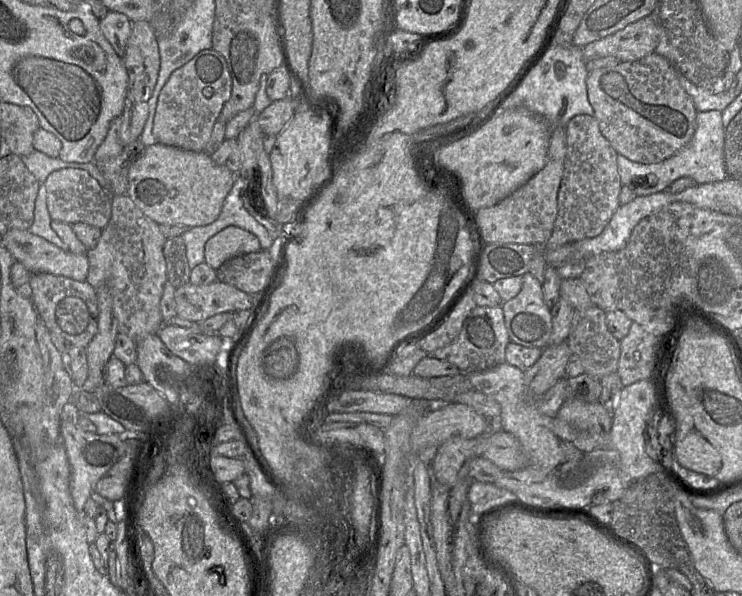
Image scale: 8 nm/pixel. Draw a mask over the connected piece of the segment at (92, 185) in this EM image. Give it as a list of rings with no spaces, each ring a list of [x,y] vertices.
[[[64,168],[52,172],[43,183],[47,190],[47,206],[50,217],[73,225],[83,222],[104,229],[112,216],[112,196],[84,169]]]

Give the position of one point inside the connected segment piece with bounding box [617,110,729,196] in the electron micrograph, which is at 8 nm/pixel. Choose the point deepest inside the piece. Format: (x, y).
(702, 159)

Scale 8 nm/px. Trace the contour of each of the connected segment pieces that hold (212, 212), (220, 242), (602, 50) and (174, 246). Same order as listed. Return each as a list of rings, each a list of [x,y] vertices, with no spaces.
[[[161,143],[147,146],[128,172],[127,195],[135,205],[157,224],[205,226],[214,222],[221,213],[224,200],[231,190],[235,173],[227,167],[217,165],[211,156],[201,152],[187,151]]]
[[[228,226],[207,240],[204,247],[205,263],[216,270],[233,257],[260,250],[259,239],[254,234]]]
[[[651,16],[583,47],[586,60],[613,56],[620,62],[632,62],[655,52],[659,29]]]
[[[181,236],[166,240],[163,253],[168,281],[177,289],[190,280],[191,269],[186,258],[186,246]]]

